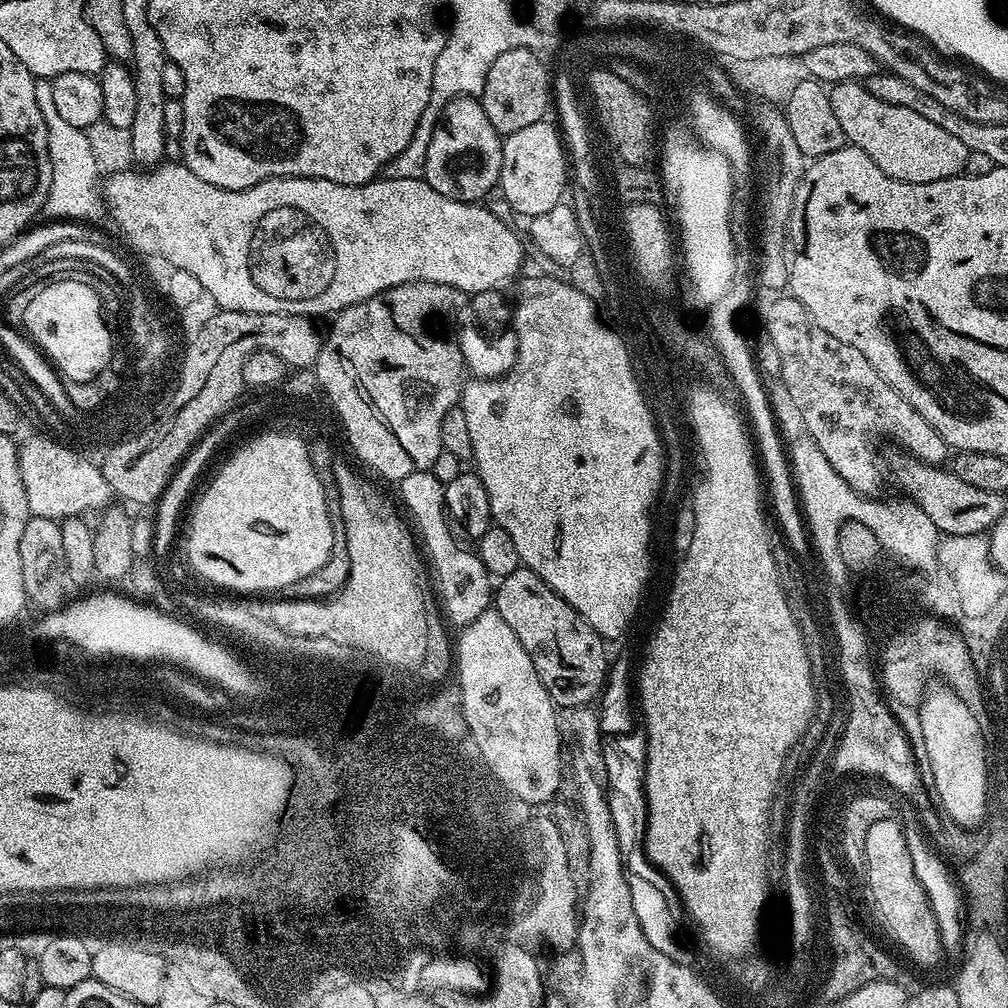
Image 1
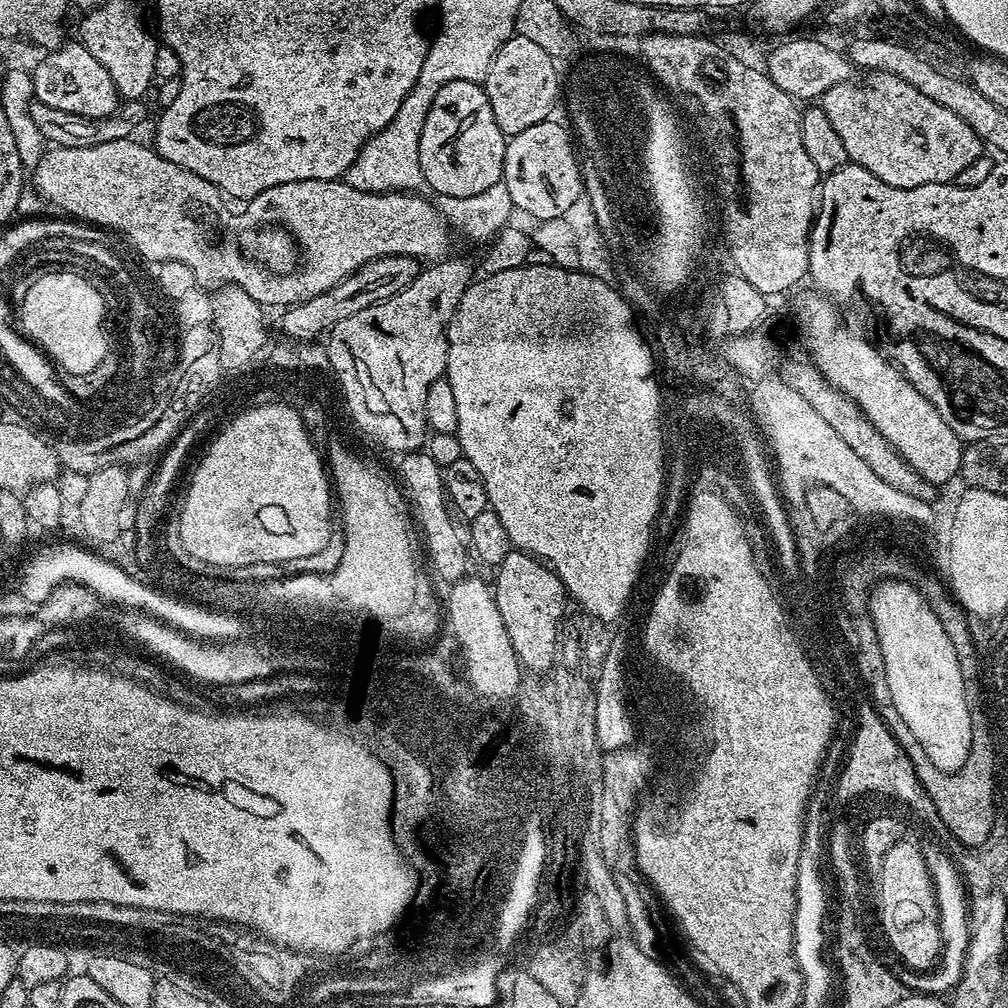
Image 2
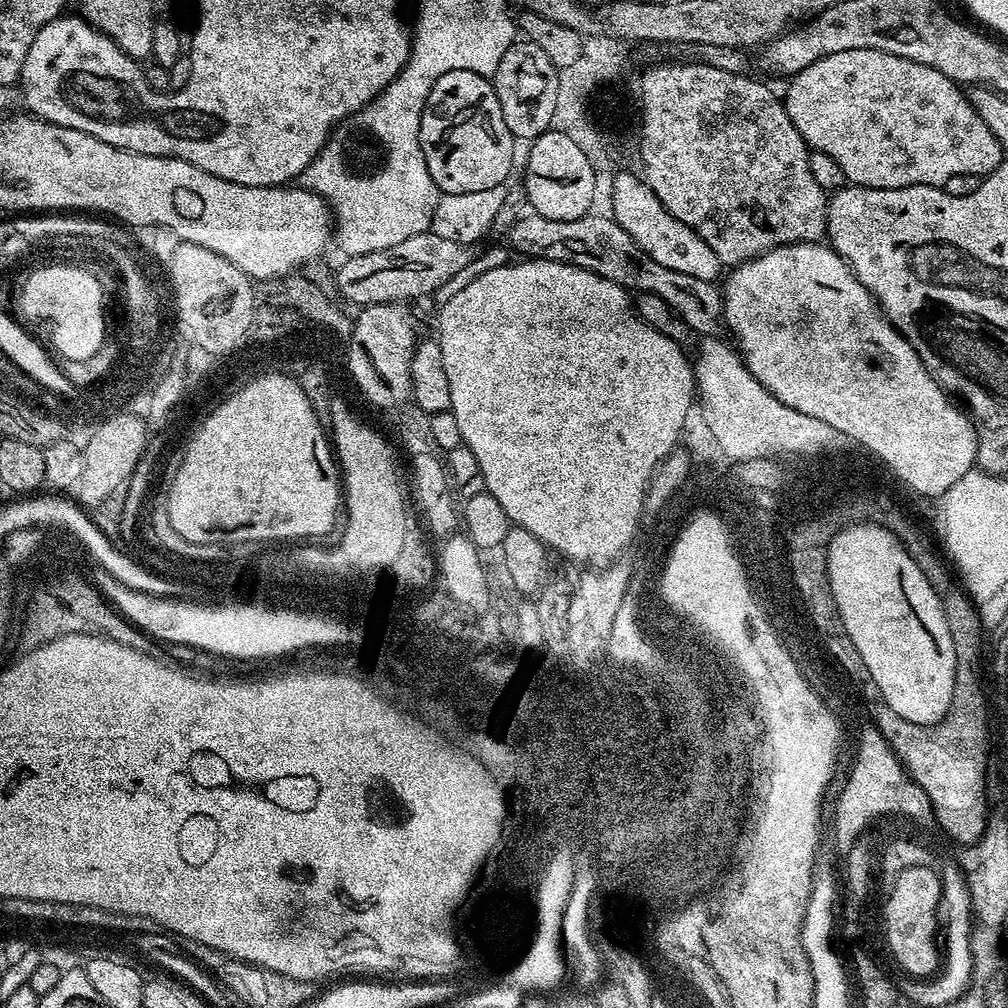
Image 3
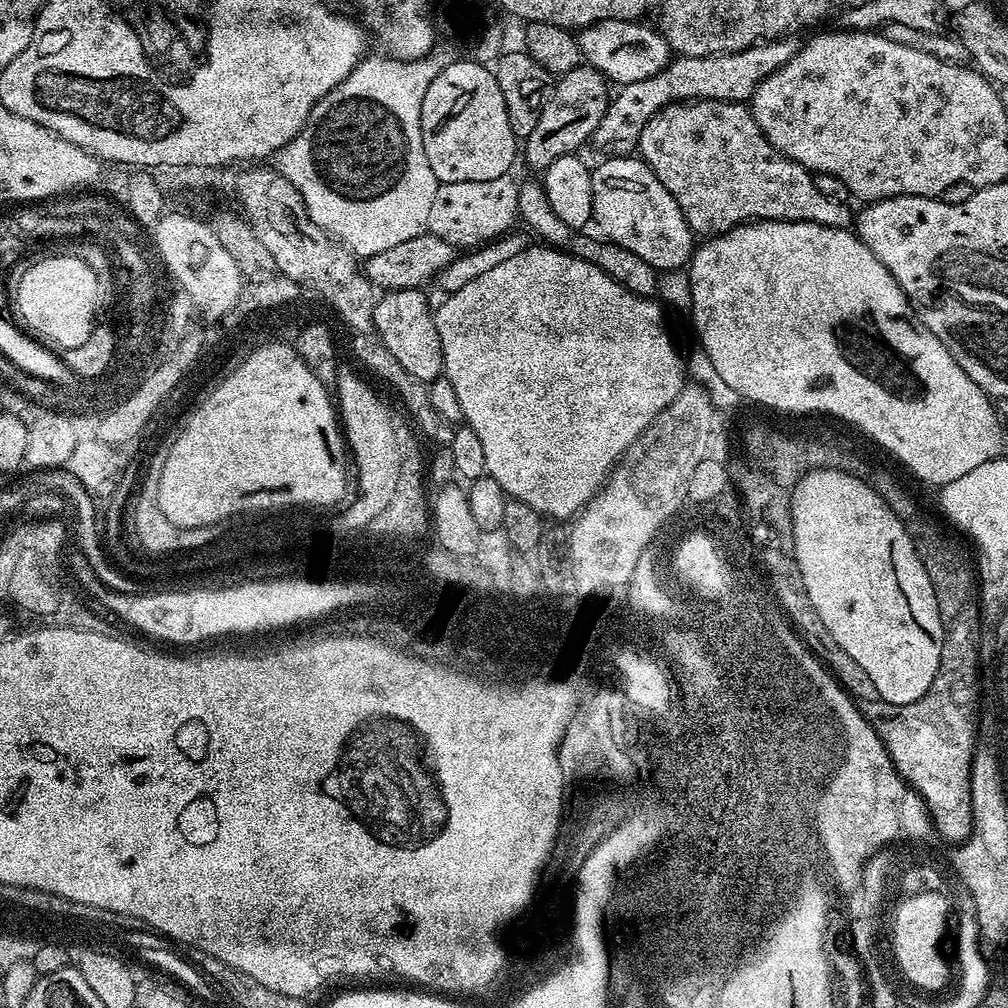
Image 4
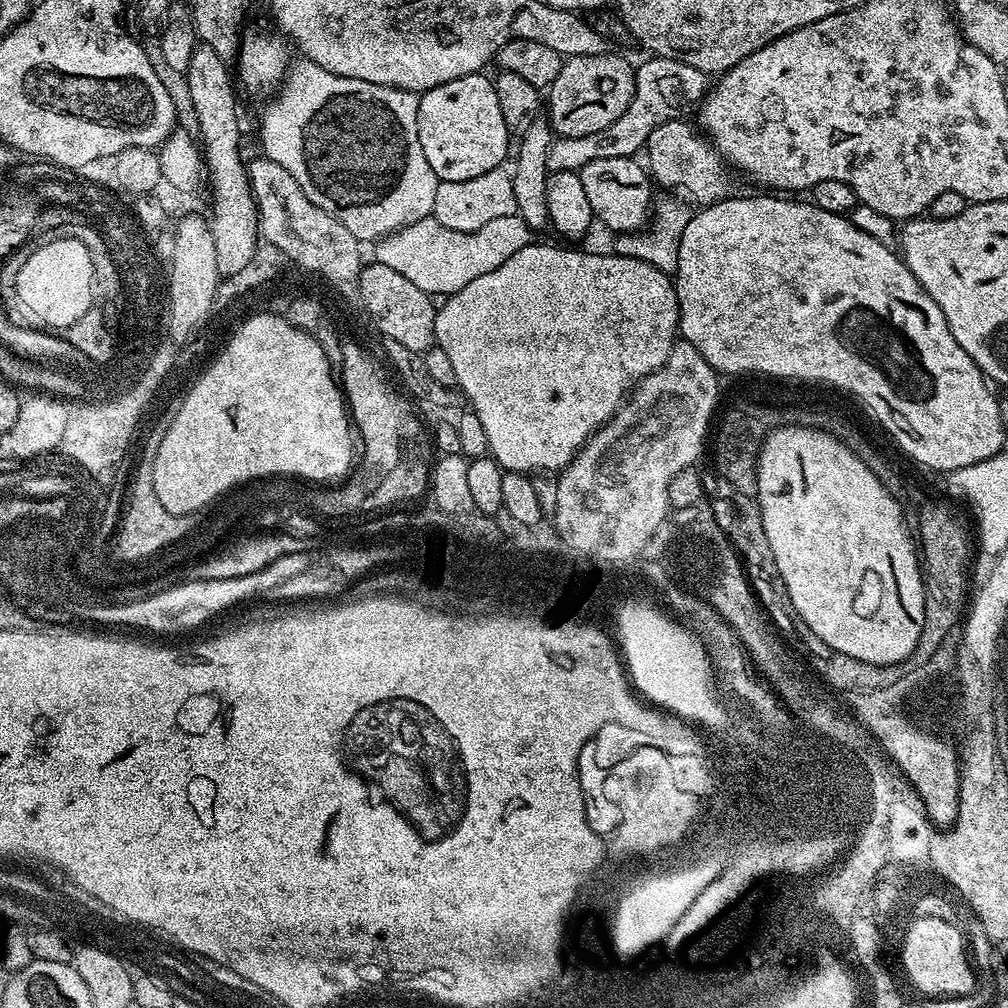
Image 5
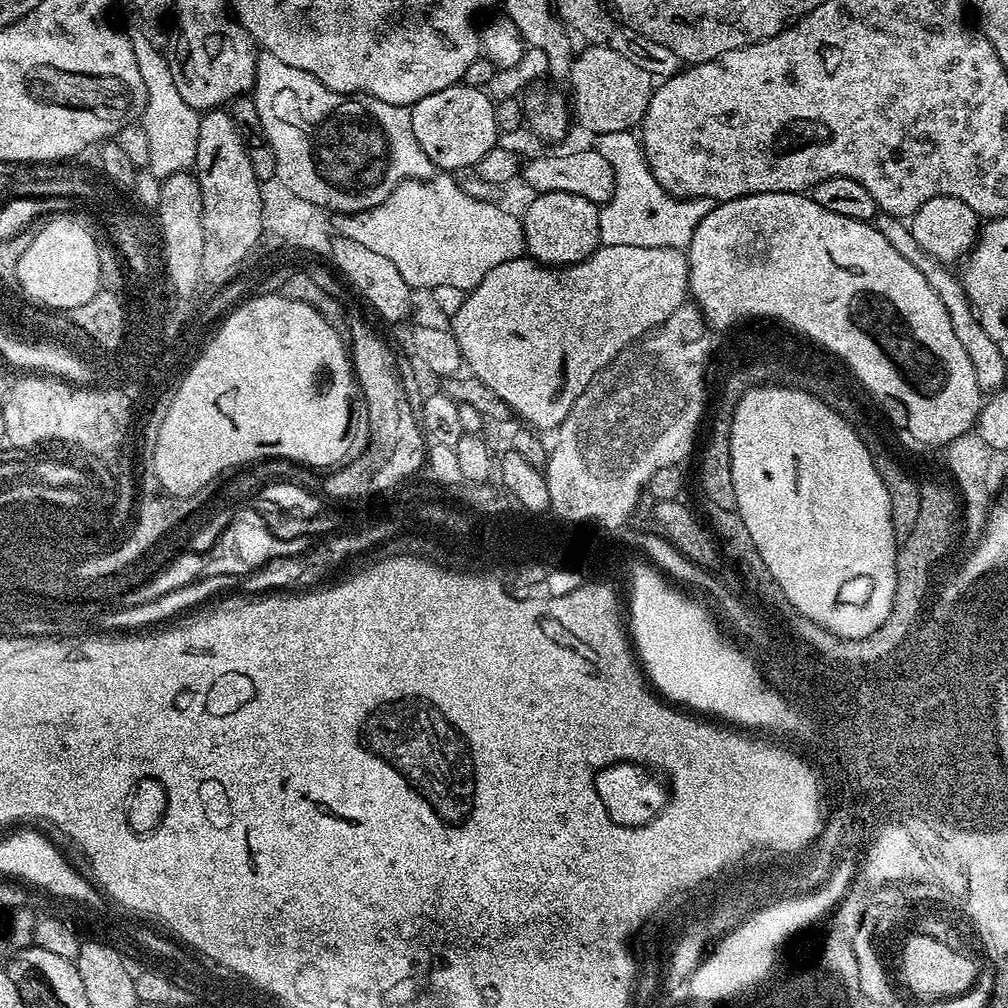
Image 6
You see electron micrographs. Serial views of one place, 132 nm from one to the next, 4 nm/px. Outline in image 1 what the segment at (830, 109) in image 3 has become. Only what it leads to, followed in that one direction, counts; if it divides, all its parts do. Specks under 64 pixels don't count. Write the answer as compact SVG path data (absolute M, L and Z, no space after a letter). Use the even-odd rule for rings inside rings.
M860 82L831 85L828 97L844 131L845 141L851 147L870 154L882 174L907 184L925 184L959 176L964 172L968 148L962 146L954 134L946 134L942 126L934 126L930 118L922 118L922 114L914 114L914 110L906 106L880 102Z

